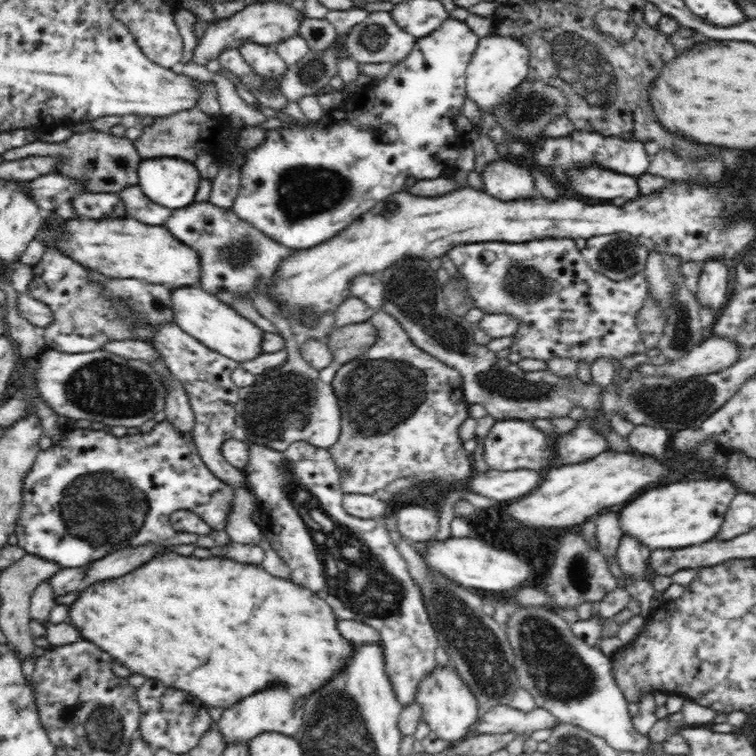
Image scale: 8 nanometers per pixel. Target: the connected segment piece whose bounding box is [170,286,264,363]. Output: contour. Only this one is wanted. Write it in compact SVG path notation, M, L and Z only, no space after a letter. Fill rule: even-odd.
M184 286L172 288L172 309L174 320L184 332L204 344L212 351L218 352L234 362L248 362L263 354L263 330L251 320L240 316L231 306L218 297L206 292L201 286Z

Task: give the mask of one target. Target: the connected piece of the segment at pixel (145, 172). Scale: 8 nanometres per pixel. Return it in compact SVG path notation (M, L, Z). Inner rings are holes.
M150 158L138 164L138 186L156 204L172 211L194 203L202 178L196 165L182 159Z

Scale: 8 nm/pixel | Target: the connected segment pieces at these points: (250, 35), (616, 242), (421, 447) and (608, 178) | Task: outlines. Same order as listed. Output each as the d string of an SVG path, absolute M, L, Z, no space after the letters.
M254 2L228 18L215 20L215 23L208 24L203 35L197 39L197 45L192 56L193 61L200 66L208 67L208 62L210 60L216 61L220 52L227 49L236 49L246 42L274 46L274 44L292 38L292 36L298 36L303 20L304 11L297 2Z
M618 232L618 234L620 234L618 238L614 238L614 234L592 236L592 238L588 238L586 248L581 250L581 255L591 269L615 281L624 280L641 273L645 269L649 255L648 248L641 243L639 237L630 236L626 232Z
M375 311L370 321L378 333L376 343L363 355L361 362L342 364L331 382L340 400L342 430L340 438L328 451L340 474L342 491L345 494L379 495L390 482L406 476L414 479L413 484L441 484L448 486L448 490L461 489L474 469L469 453L464 450L465 440L458 433L458 428L469 416L469 403L463 393L460 373L416 346L402 325L386 311Z
M598 166L574 170L572 184L578 194L584 194L588 198L596 198L602 202L612 202L616 198L632 202L634 198L640 198L636 178L622 176L616 172L606 172Z

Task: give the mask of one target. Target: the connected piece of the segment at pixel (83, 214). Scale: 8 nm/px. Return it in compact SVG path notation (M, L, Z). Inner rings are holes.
M76 193L70 200L72 207L80 218L104 221L107 219L124 219L127 211L124 202L117 193Z

